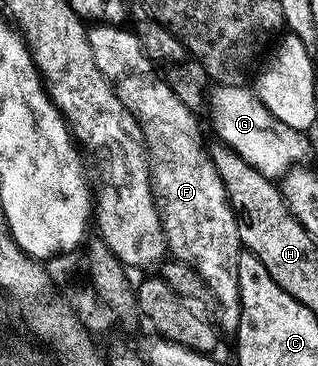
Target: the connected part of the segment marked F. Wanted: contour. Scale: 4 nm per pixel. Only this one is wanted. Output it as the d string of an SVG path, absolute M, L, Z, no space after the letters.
M94 24L86 33L92 46L92 58L96 58L100 74L113 86L116 98L124 102L144 134L146 152L150 155L150 179L162 213L169 255L192 266L192 270L204 278L220 312L222 308L221 327L237 329L239 294L235 266L240 245L238 224L227 202L224 184L204 144L202 148L199 117L169 89L138 37L126 30L112 24Z

